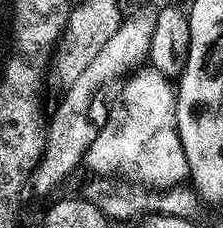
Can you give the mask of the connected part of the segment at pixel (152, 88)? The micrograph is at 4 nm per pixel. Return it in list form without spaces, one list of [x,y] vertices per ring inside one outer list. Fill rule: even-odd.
[[[141,67],[120,89],[117,101],[115,97],[109,106],[107,123],[103,123],[99,135],[95,135],[95,143],[85,152],[84,164],[89,165],[92,174],[102,177],[113,177],[121,172],[122,178],[130,177],[125,179],[138,181],[149,191],[180,186],[184,182],[181,180],[189,177],[189,168],[179,139],[174,82],[152,67]]]

